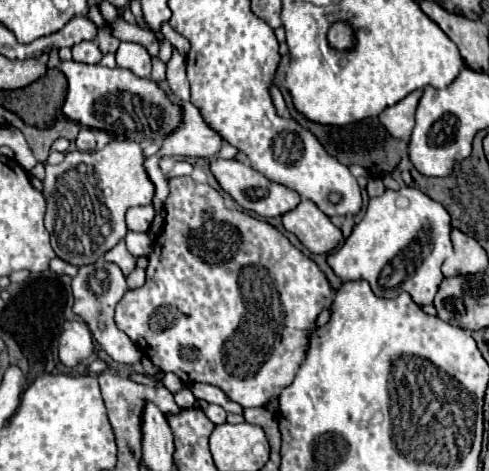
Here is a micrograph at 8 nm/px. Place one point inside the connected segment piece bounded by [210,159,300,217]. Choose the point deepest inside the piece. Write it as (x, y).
(250, 189)

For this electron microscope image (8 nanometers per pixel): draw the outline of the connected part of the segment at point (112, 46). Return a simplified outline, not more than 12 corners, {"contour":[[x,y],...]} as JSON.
{"contour":[[106,27],[98,31],[96,43],[102,53],[116,53],[120,41]]}

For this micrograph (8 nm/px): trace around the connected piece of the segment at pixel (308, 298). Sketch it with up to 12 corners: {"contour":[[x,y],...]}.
{"contour":[[172,179],[114,321],[266,407],[332,287],[276,227]]}

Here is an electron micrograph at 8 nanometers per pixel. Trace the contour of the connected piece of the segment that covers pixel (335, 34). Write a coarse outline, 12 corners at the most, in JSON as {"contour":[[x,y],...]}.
{"contour":[[348,21],[328,29],[328,43],[336,51],[354,49],[354,29]]}

